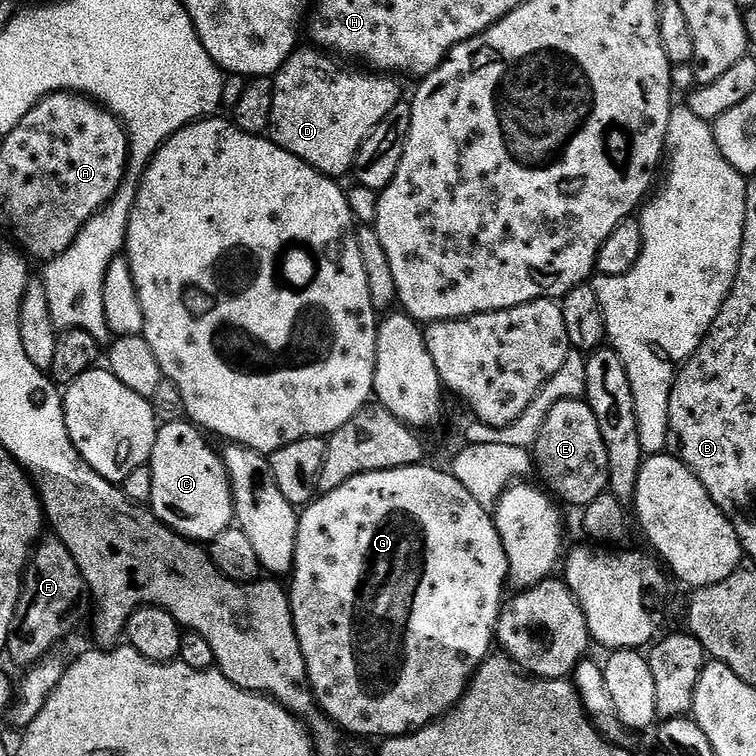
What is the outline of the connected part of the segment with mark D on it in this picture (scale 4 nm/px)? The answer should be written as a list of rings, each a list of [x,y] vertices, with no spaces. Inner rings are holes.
[[[315,46],[307,47],[297,47],[276,71],[276,75],[271,77],[274,106],[268,123],[270,139],[282,150],[302,158],[302,162],[306,162],[323,176],[341,178],[340,176],[346,175],[347,172],[349,175],[355,169],[360,148],[371,132],[380,125],[382,118],[386,118],[386,114],[390,114],[390,110],[394,110],[394,106],[401,103],[400,84],[396,81],[399,79],[388,74],[373,74],[356,66],[343,68],[340,65],[343,63],[335,55]]]

